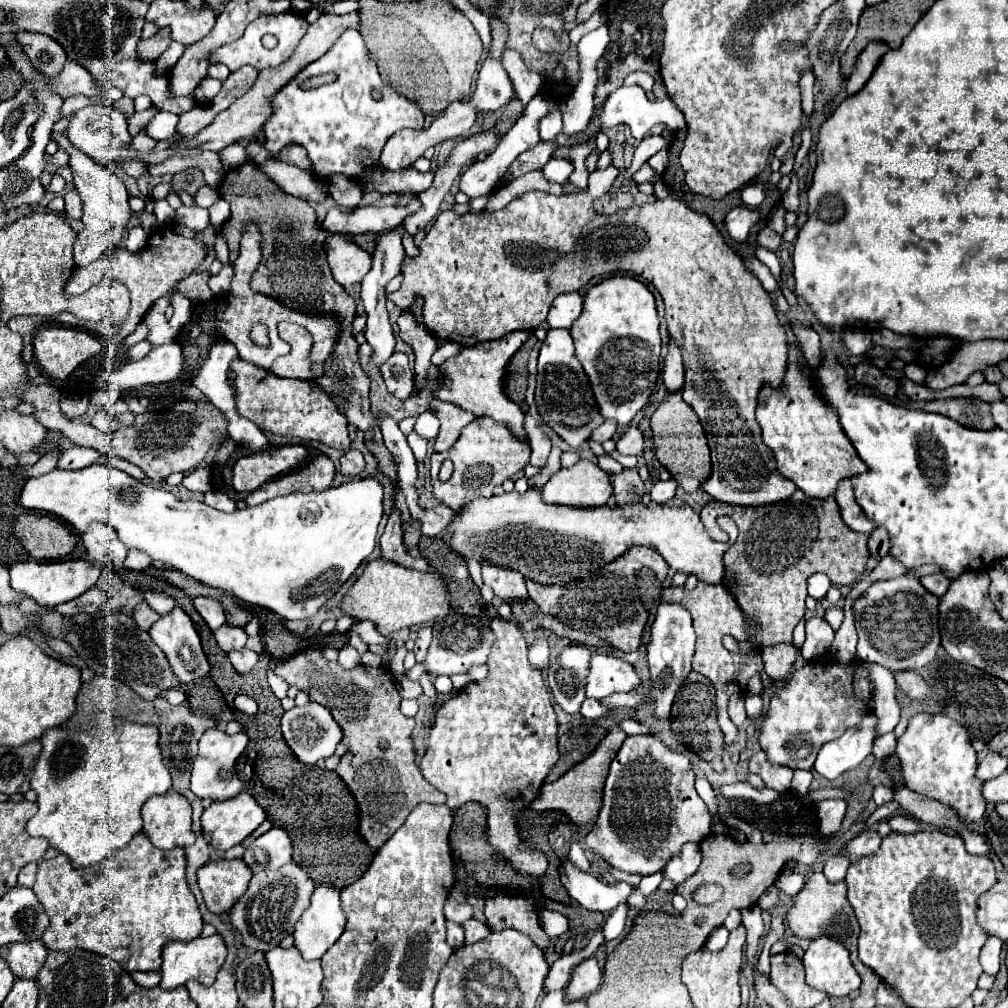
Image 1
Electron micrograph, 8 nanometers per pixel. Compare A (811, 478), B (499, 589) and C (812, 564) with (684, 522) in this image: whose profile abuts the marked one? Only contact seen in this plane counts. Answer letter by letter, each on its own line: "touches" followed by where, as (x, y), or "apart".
A: apart
B: touches (504, 568)
C: touches (731, 545)

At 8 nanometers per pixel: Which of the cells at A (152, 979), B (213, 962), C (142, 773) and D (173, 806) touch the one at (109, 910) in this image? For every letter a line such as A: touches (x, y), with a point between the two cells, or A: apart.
A: touches (144, 971)
B: touches (172, 942)
C: touches (100, 862)
D: touches (160, 848)

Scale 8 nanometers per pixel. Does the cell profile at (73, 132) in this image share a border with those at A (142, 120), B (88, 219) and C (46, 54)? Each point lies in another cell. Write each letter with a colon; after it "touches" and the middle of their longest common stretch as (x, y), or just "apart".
A: touches (127, 128)
B: touches (85, 153)
C: apart

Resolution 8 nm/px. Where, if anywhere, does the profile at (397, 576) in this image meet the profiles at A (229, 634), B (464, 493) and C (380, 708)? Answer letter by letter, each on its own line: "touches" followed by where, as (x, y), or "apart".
A: apart
B: apart
C: apart

